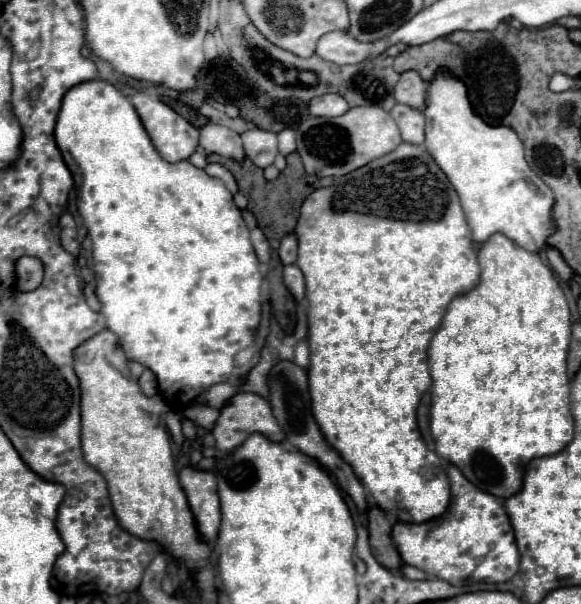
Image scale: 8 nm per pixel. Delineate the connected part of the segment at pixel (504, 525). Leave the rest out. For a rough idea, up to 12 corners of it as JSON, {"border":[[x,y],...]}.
{"border":[[448,468],[452,502],[394,522],[404,564],[452,586],[520,566],[502,502]]}

